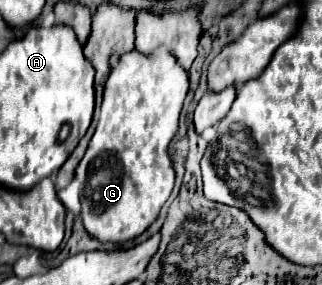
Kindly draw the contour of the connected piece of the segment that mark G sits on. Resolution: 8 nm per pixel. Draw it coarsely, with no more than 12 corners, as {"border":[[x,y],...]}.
{"border":[[164,49],[108,75],[76,167],[92,239],[134,241],[176,173],[188,73]]}

